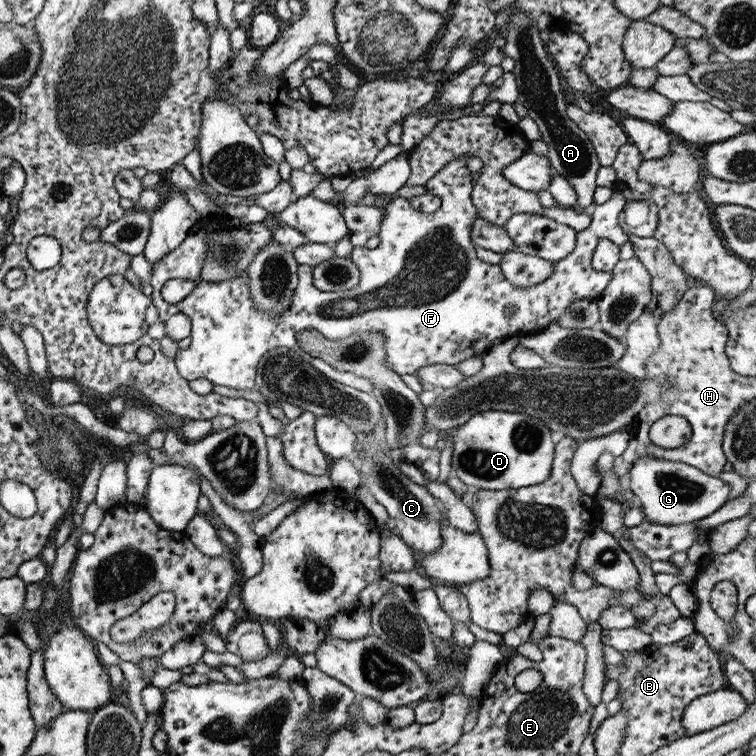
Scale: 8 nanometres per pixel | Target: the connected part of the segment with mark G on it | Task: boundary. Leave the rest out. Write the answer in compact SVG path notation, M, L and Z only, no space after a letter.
M649 455L634 458L624 479L637 506L642 508L644 520L659 526L696 523L715 512L729 496L729 484L709 476L685 463L664 461Z

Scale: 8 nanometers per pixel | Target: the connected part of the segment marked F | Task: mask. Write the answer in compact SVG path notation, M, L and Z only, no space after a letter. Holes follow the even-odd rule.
M455 157L450 160L443 170L439 170L429 182L425 182L424 188L427 194L440 198L440 206L432 213L416 211L405 198L395 195L385 206L379 221L379 230L376 232L378 245L368 249L354 247L349 259L356 264L360 272L359 282L351 290L341 292L323 292L317 290L311 283L311 267L308 264L300 264L296 267L298 281L294 288L292 301L286 309L277 315L270 315L265 311L256 309L249 292L249 275L243 273L238 277L224 281L207 282L200 278L200 272L208 252L206 234L208 232L221 232L227 218L222 214L211 214L207 218L200 217L191 232L167 254L152 262L149 284L152 288L151 302L155 306L158 320L164 324L169 316L180 312L187 316L190 323L191 341L185 349L178 349L173 360L177 372L186 381L196 378L206 378L215 386L227 386L237 390L256 389L254 386L254 373L256 364L263 353L276 347L286 347L301 356L322 375L329 377L339 384L370 393L372 384L367 377L360 377L350 372L340 371L329 366L321 359L313 358L301 351L296 343L295 334L301 330L315 330L326 339L339 340L347 338L356 332L380 332L384 336L385 358L384 363L393 372L399 375L414 373L418 368L432 364L454 365L466 358L482 356L487 352L490 344L501 337L519 336L527 332L547 327L549 324L563 316L563 313L572 305L572 302L581 299L593 299L599 297L611 275L606 272L597 272L590 266L591 255L600 238L605 238L616 245L628 240L628 235L618 225L618 214L626 205L623 195L613 192L605 202L594 205L590 210L590 223L576 233L575 246L559 261L553 262L551 275L525 288L514 287L500 271L498 264L487 264L476 257L475 246L470 237L473 219L478 211L470 199L472 190L469 182L469 170L465 167L467 157ZM171 278L182 278L197 283L191 293L181 301L168 304L161 299L161 286ZM511 306L513 315L507 317L505 308Z

